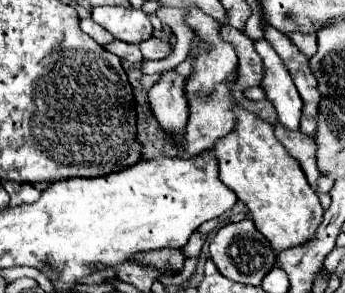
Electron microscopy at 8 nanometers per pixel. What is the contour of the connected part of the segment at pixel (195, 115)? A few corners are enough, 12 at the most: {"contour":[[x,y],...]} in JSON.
{"contour":[[226,85],[190,99],[186,153],[200,155],[234,127]]}

